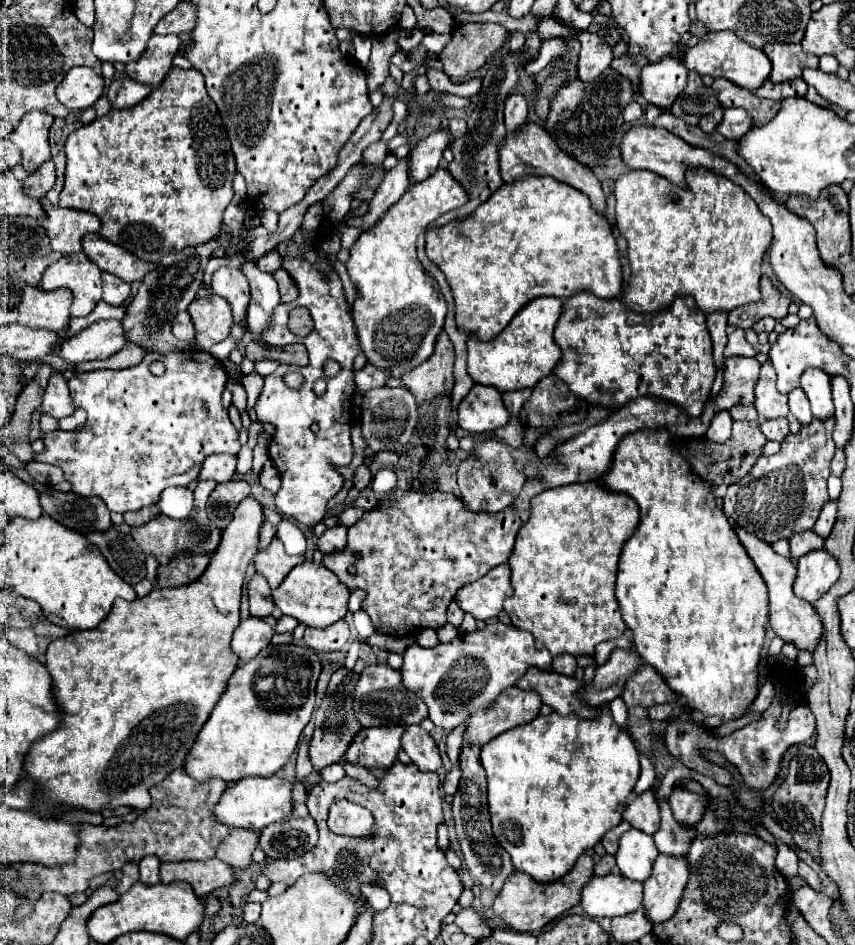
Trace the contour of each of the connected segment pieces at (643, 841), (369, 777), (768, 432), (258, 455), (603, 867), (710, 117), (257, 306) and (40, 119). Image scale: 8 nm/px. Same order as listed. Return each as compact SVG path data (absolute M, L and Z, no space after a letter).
M631 828L619 840L619 850L615 856L623 876L627 876L629 880L645 882L651 876L651 866L659 856L659 850L655 848L653 836Z
M345 764L345 770L347 770L347 776L349 776L349 778L359 780L361 784L367 784L369 788L377 788L377 776L373 776L373 774L371 774L367 768Z
M785 418L771 420L771 422L763 420L763 422L761 422L761 426L759 426L759 430L763 432L763 436L765 436L767 440L781 442L781 440L789 434L789 424L787 424L787 420L785 420Z
M270 442L266 444L257 443L255 448L253 449L252 472L257 476L260 475L263 465L269 458L269 454L268 454L269 444Z
M605 854L597 864L595 864L595 876L607 876L615 870L615 856Z
M717 106L711 114L707 114L707 116L703 116L703 118L701 118L699 128L701 128L703 132L711 134L711 132L715 130L715 126L721 122L721 118L723 118L723 108L721 108L721 106Z
M255 262L243 264L241 270L247 276L249 286L251 286L251 302L249 302L249 310L247 310L249 330L257 342L263 342L263 334L269 328L271 314L273 314L275 306L281 304L277 280L271 274L255 268Z
M31 110L25 118L15 126L9 134L9 140L21 148L23 168L31 174L39 168L39 164L51 160L49 152L49 128L53 124L53 116L47 112Z

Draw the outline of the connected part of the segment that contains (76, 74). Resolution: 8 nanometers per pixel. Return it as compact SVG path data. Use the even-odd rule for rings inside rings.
M75 68L69 70L63 82L57 86L57 98L69 110L85 110L91 108L103 94L103 78L97 76L93 70Z

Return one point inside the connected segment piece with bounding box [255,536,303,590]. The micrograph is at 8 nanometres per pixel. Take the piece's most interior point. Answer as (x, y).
(273, 563)

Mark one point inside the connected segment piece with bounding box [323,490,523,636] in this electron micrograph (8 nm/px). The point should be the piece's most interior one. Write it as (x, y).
(412, 555)

